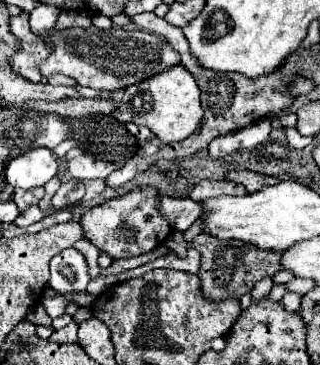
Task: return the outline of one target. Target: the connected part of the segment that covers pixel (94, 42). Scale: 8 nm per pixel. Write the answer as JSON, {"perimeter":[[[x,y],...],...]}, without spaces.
{"perimeter":[[[90,25],[88,29],[82,27],[68,27],[64,31],[50,29],[50,33],[36,33],[36,35],[52,47],[52,53],[38,65],[40,75],[48,77],[52,73],[60,73],[76,79],[80,87],[106,89],[106,91],[126,89],[128,85],[140,83],[174,65],[180,65],[180,55],[176,53],[174,47],[170,47],[170,43],[162,35],[144,31],[140,27],[126,29],[114,25],[110,29],[100,31]]]}

